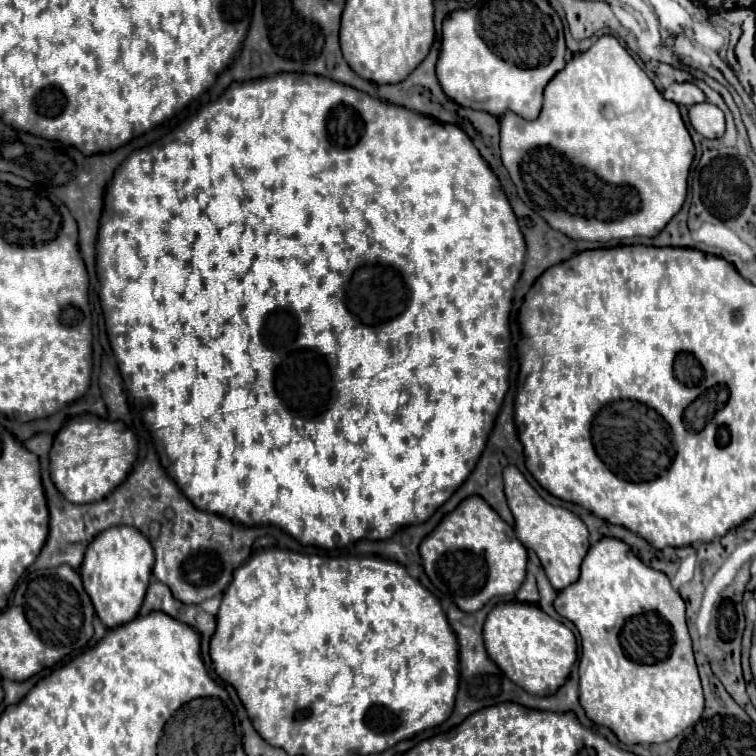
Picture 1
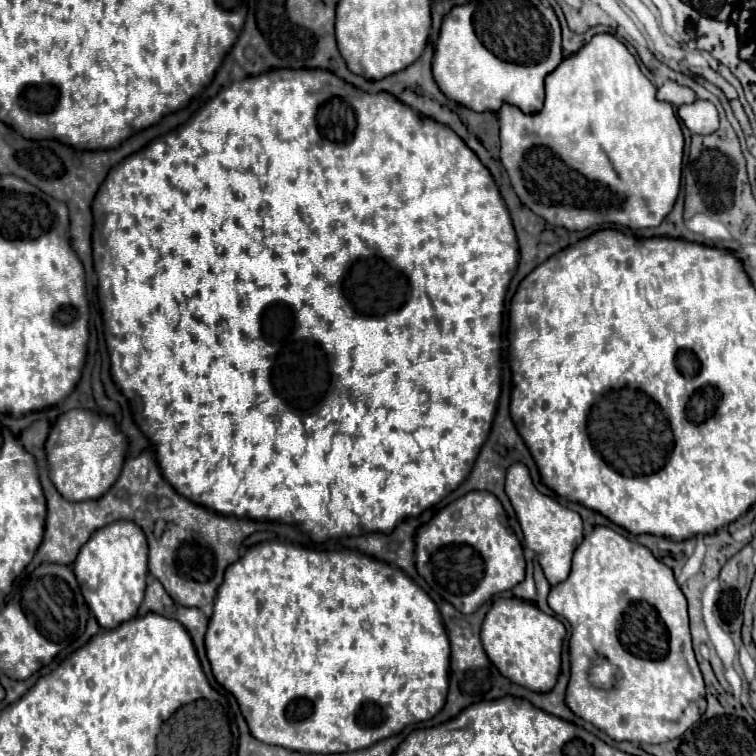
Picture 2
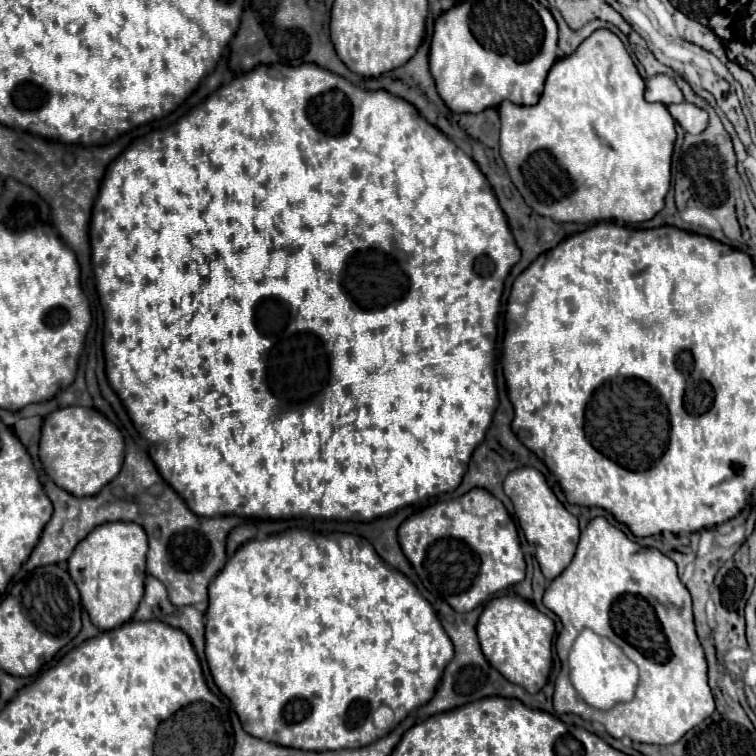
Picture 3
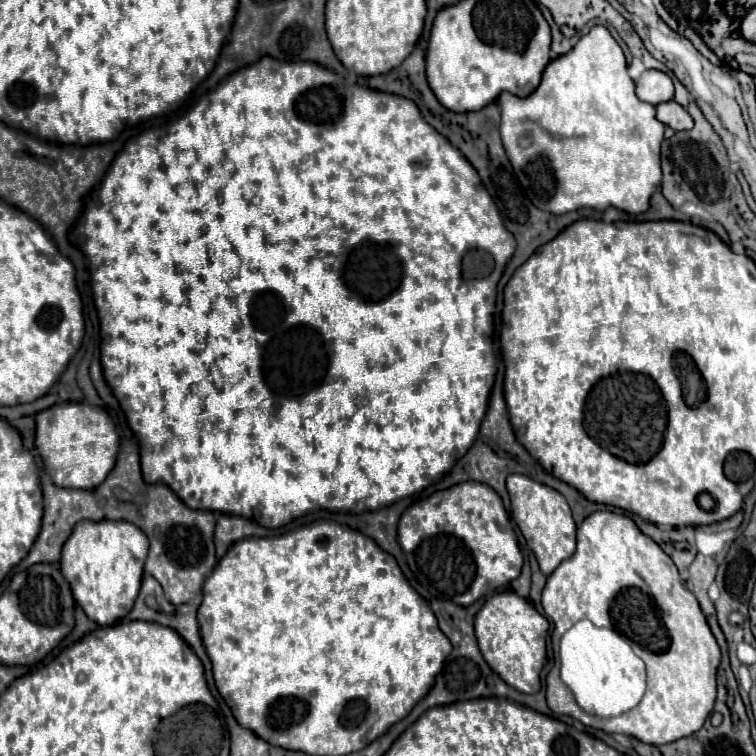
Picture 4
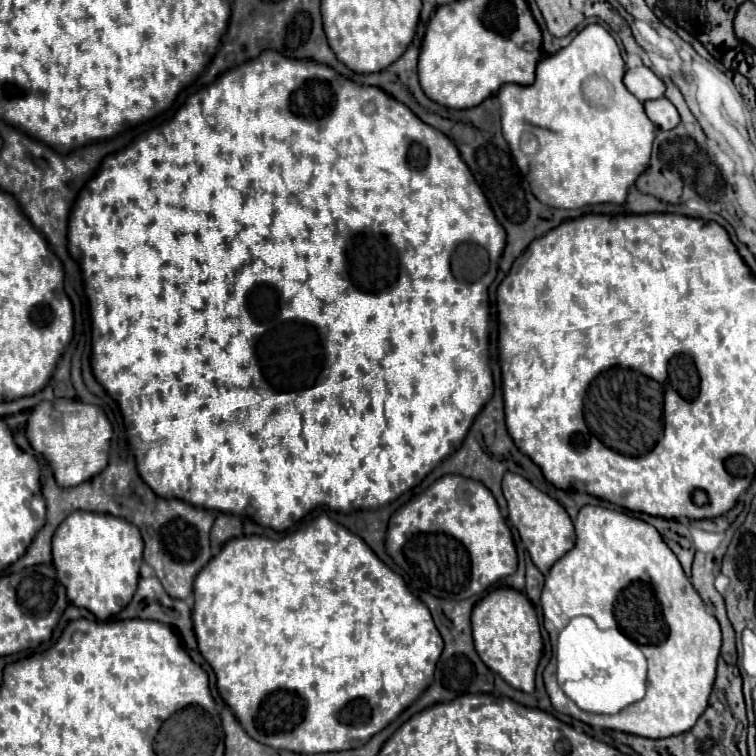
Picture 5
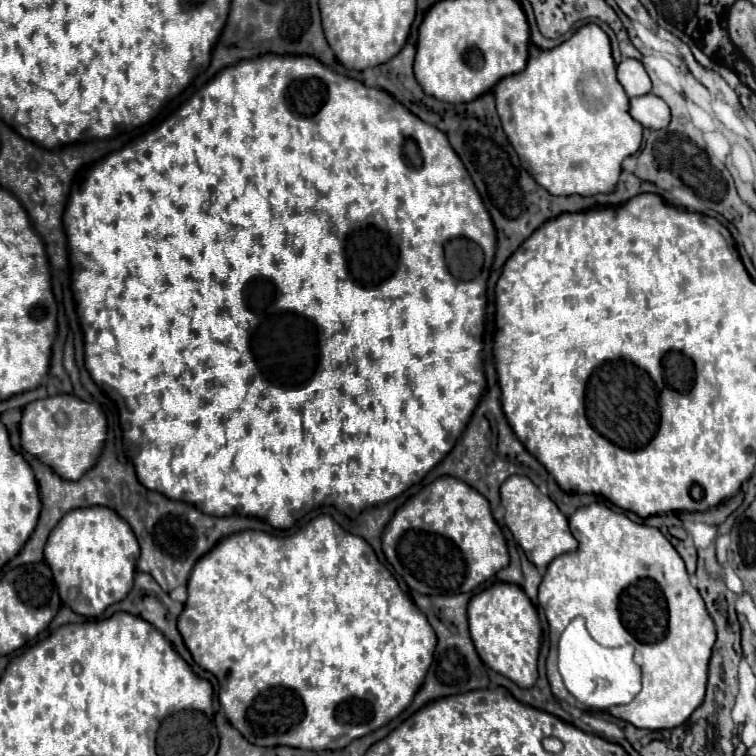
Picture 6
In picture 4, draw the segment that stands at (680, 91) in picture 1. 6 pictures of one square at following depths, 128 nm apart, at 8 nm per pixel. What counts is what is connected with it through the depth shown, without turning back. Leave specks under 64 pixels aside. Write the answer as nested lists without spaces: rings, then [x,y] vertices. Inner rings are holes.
[[[646,70],[636,80],[636,94],[642,102],[660,104],[674,98],[674,84],[666,72],[660,70]]]

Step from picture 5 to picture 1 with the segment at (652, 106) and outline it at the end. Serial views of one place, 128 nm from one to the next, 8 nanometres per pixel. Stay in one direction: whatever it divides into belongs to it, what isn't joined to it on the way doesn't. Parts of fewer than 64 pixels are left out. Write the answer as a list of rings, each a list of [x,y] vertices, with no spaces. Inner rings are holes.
[[[702,102],[702,104],[694,104],[690,108],[690,124],[694,126],[694,130],[698,134],[702,134],[704,138],[720,138],[724,134],[724,114],[718,106]]]

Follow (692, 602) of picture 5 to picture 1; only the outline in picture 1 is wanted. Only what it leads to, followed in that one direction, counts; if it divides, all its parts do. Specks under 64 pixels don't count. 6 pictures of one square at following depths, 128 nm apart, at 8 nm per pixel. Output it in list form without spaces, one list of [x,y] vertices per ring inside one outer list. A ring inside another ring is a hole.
[[[602,538],[598,544],[594,544],[582,562],[580,580],[570,584],[562,592],[558,592],[554,608],[560,616],[570,620],[580,632],[580,638],[582,638],[580,640],[582,642],[582,654],[580,654],[580,666],[578,666],[578,672],[580,672],[580,704],[592,722],[610,728],[620,738],[620,742],[624,742],[624,744],[658,744],[658,742],[668,742],[668,740],[676,738],[680,732],[690,728],[702,716],[704,696],[702,696],[702,686],[700,686],[700,678],[698,678],[698,670],[696,670],[696,662],[694,662],[692,640],[690,640],[686,618],[684,618],[686,604],[684,604],[682,596],[670,586],[668,576],[664,576],[662,572],[656,572],[654,568],[648,568],[622,540]]]

